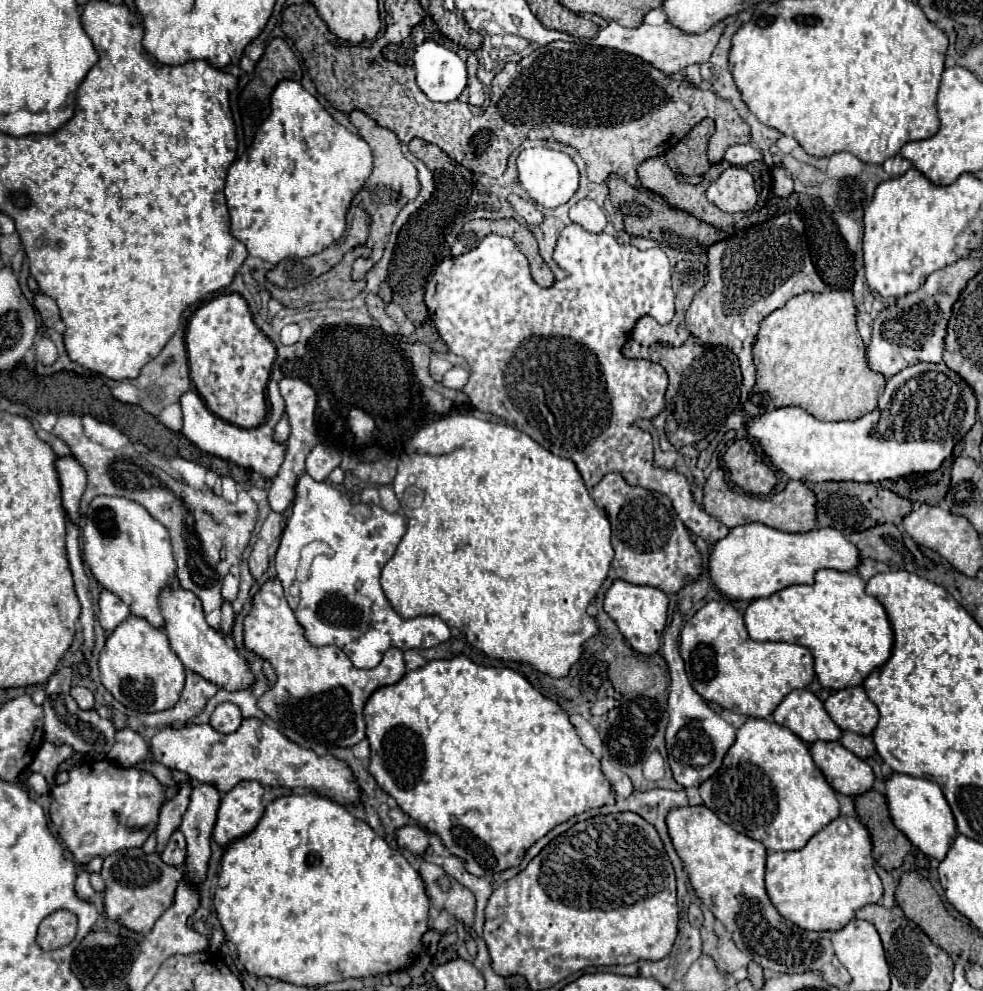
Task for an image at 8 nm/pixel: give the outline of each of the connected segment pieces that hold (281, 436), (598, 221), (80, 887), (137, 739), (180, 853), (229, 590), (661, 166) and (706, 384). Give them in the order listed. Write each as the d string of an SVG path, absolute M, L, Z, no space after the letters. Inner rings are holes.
M283 414L283 416L281 416L281 420L275 424L275 430L273 430L273 440L275 440L277 444L287 444L289 436L291 436L289 418Z
M583 198L575 206L571 206L569 218L571 218L571 222L583 226L587 232L595 232L595 234L597 232L603 232L605 224L607 224L607 218L605 218L603 208L599 208L589 198Z
M81 870L79 872L79 876L77 876L77 882L75 882L75 888L77 888L77 892L83 896L83 898L91 898L93 896L93 888L91 888L91 884L89 884L89 872L87 870Z
M121 728L115 734L115 746L111 748L107 758L121 768L129 768L135 762L149 758L147 742L139 736L139 732L131 730L131 728Z
M175 832L169 842L167 842L167 848L165 852L161 854L161 858L165 860L165 864L169 866L177 866L181 868L183 862L185 862L185 836L181 832Z
M227 574L223 580L223 600L235 600L237 596L237 586L239 586L239 578L235 578L233 574Z
M655 156L655 158L645 160L645 162L639 166L637 174L639 174L641 184L643 184L647 190L657 192L659 196L663 196L663 198L673 206L673 208L677 208L677 210L685 210L687 214L691 214L691 216L695 216L695 218L699 218L699 220L703 220L703 222L707 222L707 224L711 224L711 226L715 226L715 228L719 228L719 230L725 230L725 228L737 224L737 222L741 220L743 214L723 214L717 206L709 204L709 200L707 200L705 195L705 191L711 180L714 178L715 181L724 170L724 165L712 165L707 174L704 175L704 180L700 184L697 184L697 186L693 186L693 184L683 182L683 178L679 178L679 176L677 176L669 166L667 166L667 162L665 162L663 156ZM706 175L710 176L710 179L705 180Z
M689 336L683 346L639 346L629 340L623 346L623 354L627 358L645 358L649 362L661 364L669 374L667 386L667 440L675 448L683 448L687 444L697 444L707 438L711 432L719 432L725 424L727 416L739 404L739 386L741 386L741 370L737 356L723 346L707 346L695 336Z

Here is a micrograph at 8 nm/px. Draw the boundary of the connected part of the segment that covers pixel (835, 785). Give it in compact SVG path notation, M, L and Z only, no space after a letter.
M815 742L811 746L817 768L825 774L829 786L845 796L859 796L873 788L875 774L871 766L841 746L841 742Z

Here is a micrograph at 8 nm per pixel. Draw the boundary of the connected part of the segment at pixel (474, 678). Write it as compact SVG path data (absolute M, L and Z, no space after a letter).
M455 656L451 660L433 660L419 670L407 672L401 682L377 690L365 706L365 722L367 722L367 738L371 742L369 772L373 774L377 784L397 800L399 808L407 816L411 816L417 822L417 826L437 834L443 846L461 862L465 862L467 872L477 878L519 866L527 850L557 824L563 824L569 818L589 812L593 808L615 804L615 792L611 788L611 782L605 778L601 770L601 760L595 758L591 750L583 746L575 726L569 720L569 714L555 700L549 700L539 690L535 690L525 676L521 676L511 668L485 668L471 662L465 656Z

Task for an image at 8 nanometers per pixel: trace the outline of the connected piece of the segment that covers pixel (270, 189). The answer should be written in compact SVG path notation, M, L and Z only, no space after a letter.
M283 80L277 84L277 88L273 90L271 94L271 116L259 126L257 134L255 134L255 140L251 144L251 148L231 164L229 172L227 172L227 180L225 180L225 198L227 198L227 208L229 208L229 216L231 216L231 226L229 226L229 232L233 238L237 238L239 242L245 244L247 252L255 258L261 258L269 264L279 264L281 260L285 258L307 258L307 256L313 256L321 250L325 250L329 244L335 244L341 240L341 236L345 234L347 230L347 210L349 210L349 204L353 200L353 196L363 188L365 180L369 178L371 174L371 166L373 166L373 156L371 156L371 150L367 146L367 142L355 134L351 134L349 130L345 130L341 124L337 124L331 114L299 84L299 82L293 82L293 80Z

